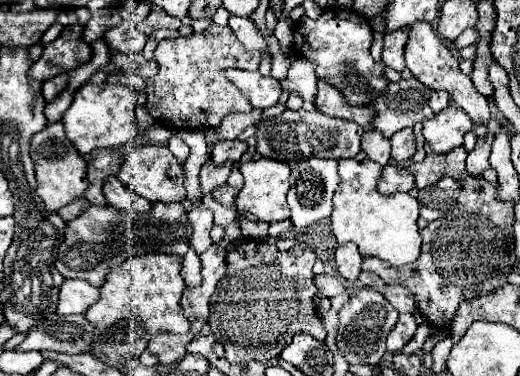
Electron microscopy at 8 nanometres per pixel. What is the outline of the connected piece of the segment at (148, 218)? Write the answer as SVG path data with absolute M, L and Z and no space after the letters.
M154 203L150 213L126 213L122 209L116 207L98 207L92 205L88 207L78 219L70 221L66 225L66 239L60 247L60 255L56 261L56 269L70 279L84 279L90 285L102 287L106 281L106 275L110 273L110 269L114 269L116 265L138 257L138 255L146 255L146 253L172 253L172 255L186 255L186 251L190 249L190 235L192 235L192 225L188 221L188 211L184 209L182 203Z

